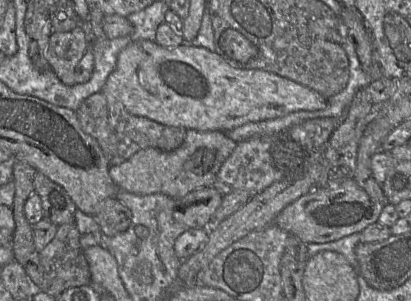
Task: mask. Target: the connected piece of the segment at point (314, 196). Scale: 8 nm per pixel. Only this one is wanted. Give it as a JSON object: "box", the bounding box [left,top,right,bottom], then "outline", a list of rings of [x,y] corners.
{"box":[274,179,386,244],"outline":[[[354,179],[337,180],[328,186],[316,187],[287,205],[277,215],[274,224],[306,244],[331,242],[362,232],[377,222],[386,203],[371,198]]]}

